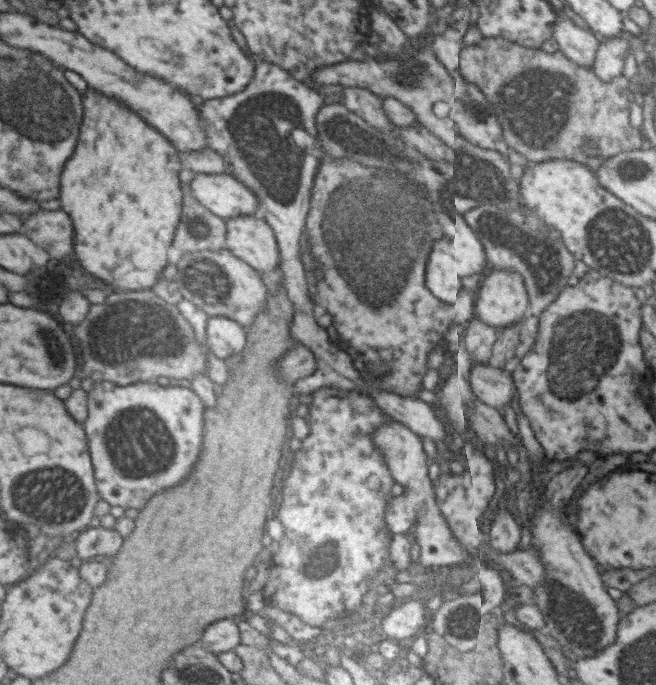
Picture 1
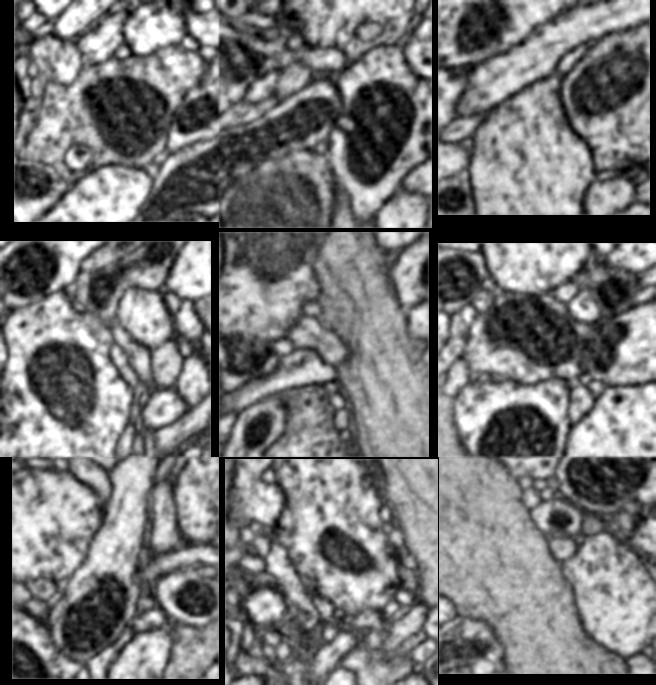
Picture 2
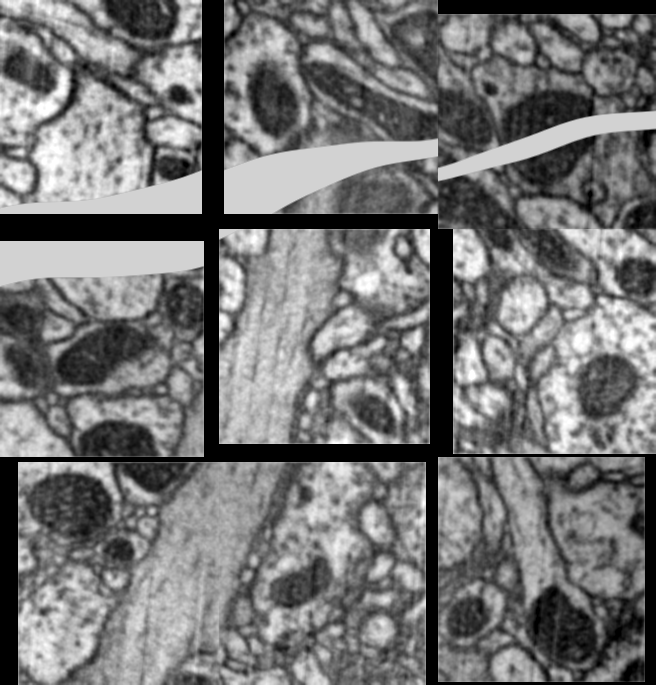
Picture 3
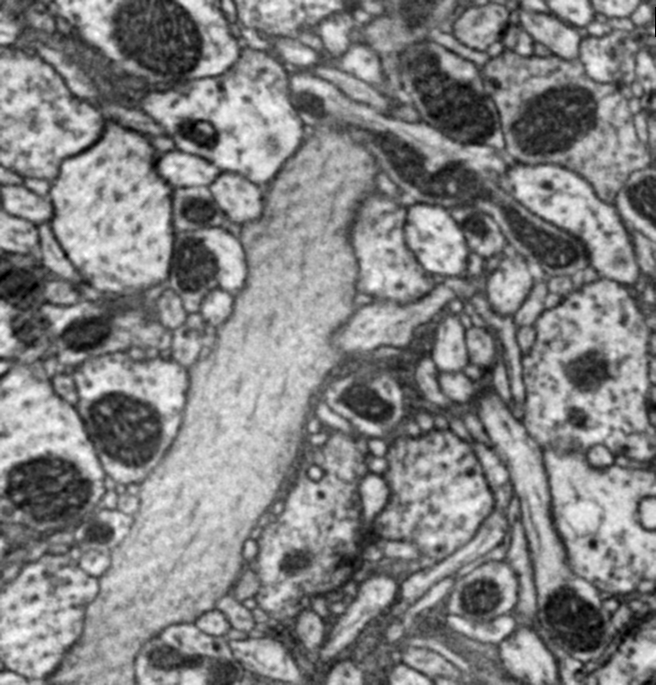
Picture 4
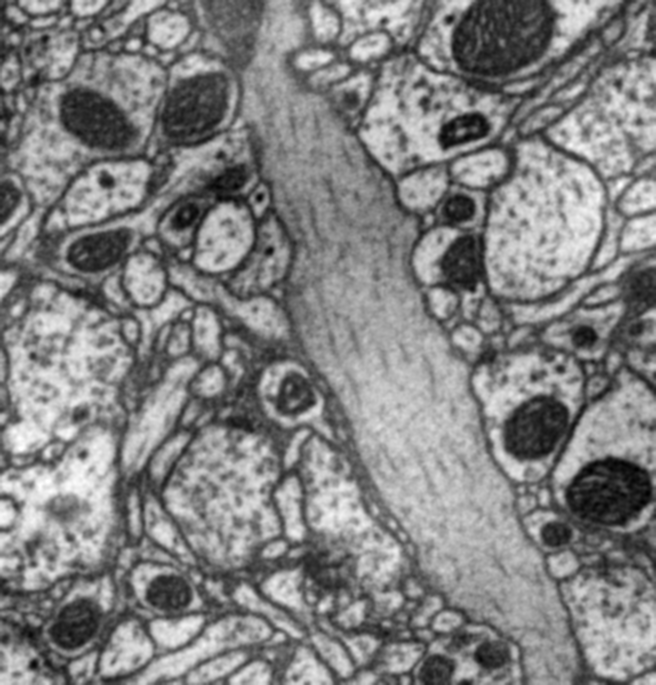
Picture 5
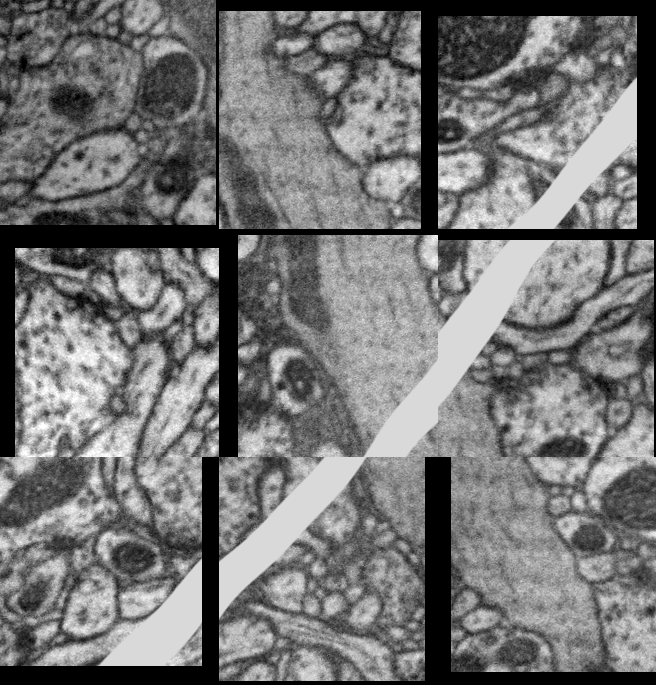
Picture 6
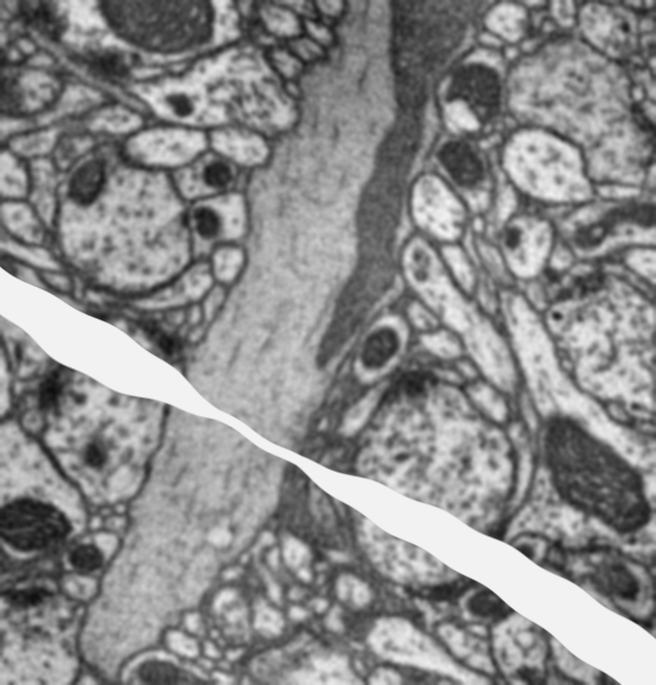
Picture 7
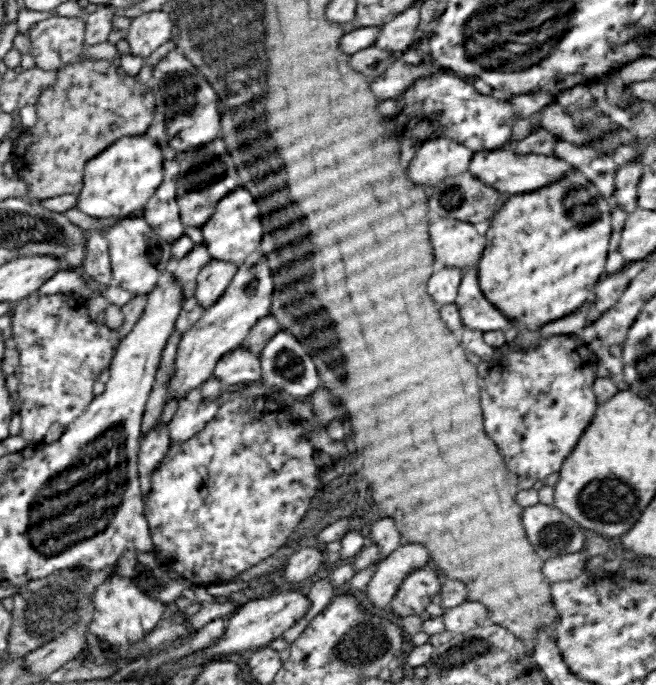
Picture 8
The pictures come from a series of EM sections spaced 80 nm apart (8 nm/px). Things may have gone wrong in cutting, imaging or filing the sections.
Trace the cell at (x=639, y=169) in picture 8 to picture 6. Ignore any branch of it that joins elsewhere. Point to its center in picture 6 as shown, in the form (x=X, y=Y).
(x=605, y=208)

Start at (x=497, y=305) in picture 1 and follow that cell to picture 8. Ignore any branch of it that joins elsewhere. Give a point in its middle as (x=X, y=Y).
(x=138, y=256)

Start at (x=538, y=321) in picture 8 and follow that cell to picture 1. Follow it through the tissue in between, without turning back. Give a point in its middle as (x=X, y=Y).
(x=121, y=187)

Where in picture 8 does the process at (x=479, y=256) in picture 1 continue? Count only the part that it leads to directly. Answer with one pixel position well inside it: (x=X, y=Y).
(x=235, y=230)

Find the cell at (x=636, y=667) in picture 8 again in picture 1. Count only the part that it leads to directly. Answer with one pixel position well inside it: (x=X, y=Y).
(x=41, y=616)

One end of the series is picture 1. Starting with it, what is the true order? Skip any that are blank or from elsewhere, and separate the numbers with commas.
1, 2, 3, 4, 5, 6, 7, 8

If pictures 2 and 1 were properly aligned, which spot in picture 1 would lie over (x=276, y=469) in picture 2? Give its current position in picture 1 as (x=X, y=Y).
(x=384, y=481)

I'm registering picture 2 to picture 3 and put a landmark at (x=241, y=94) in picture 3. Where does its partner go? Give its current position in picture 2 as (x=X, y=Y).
(x=409, y=130)

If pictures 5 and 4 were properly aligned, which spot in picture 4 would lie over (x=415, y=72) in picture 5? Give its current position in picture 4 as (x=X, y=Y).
(x=240, y=72)

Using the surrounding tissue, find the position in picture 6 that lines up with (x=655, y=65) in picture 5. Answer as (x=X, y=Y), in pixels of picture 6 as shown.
(x=619, y=67)

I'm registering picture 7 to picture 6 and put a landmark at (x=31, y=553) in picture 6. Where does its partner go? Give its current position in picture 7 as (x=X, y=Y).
(x=608, y=560)

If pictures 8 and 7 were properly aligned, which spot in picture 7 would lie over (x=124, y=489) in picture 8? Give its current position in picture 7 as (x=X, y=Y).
(x=546, y=463)

